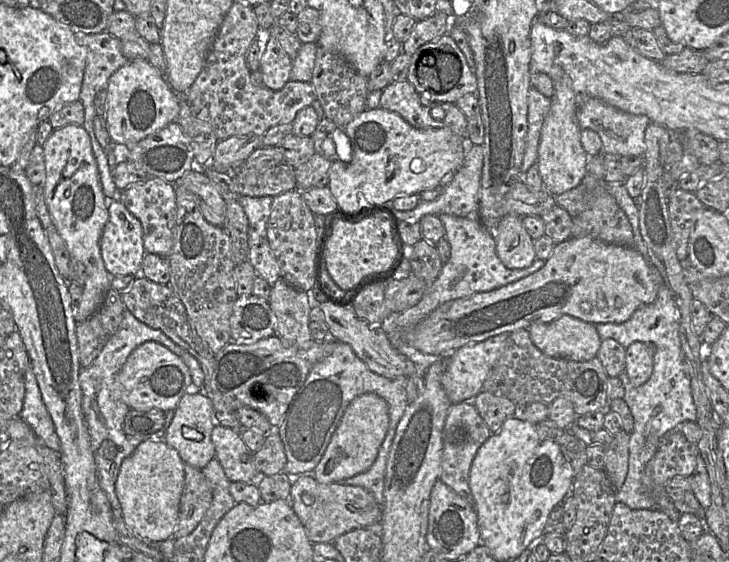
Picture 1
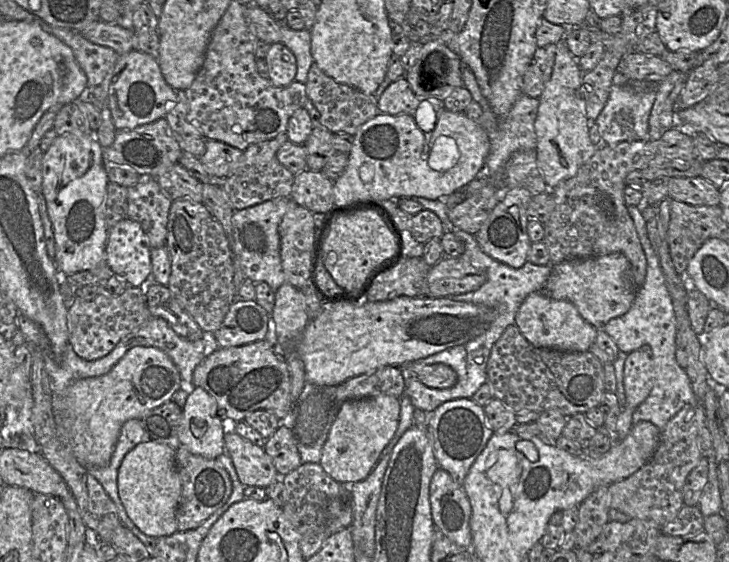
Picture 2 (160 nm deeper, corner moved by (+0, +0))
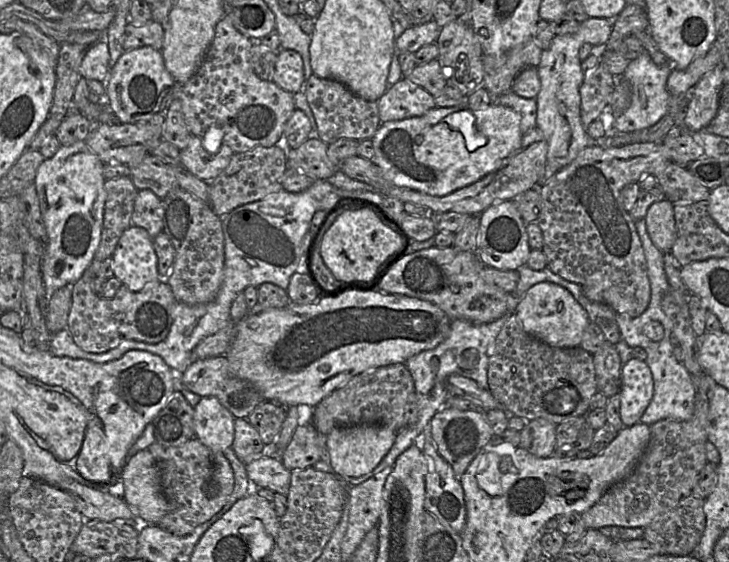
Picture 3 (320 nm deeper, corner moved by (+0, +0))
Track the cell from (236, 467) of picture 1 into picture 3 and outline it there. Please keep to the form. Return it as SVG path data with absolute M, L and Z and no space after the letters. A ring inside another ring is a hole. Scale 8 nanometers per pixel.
M261 455L245 463L248 479L255 488L268 488L287 496L291 482L291 471L278 456Z

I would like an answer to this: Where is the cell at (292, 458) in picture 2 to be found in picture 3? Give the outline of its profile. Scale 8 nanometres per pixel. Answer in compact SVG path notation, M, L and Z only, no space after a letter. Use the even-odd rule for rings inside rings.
M313 423L298 425L278 458L288 470L305 469L326 457L325 436Z

